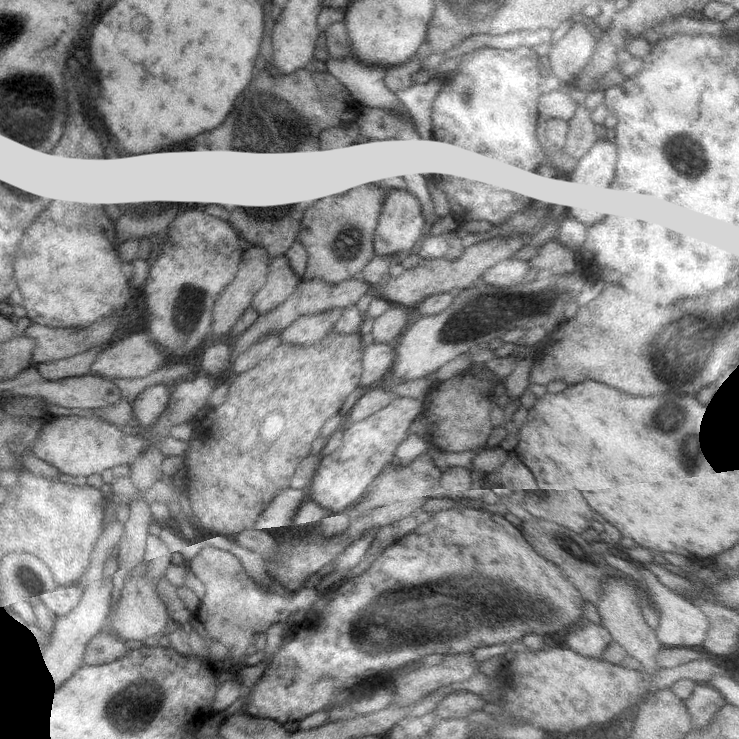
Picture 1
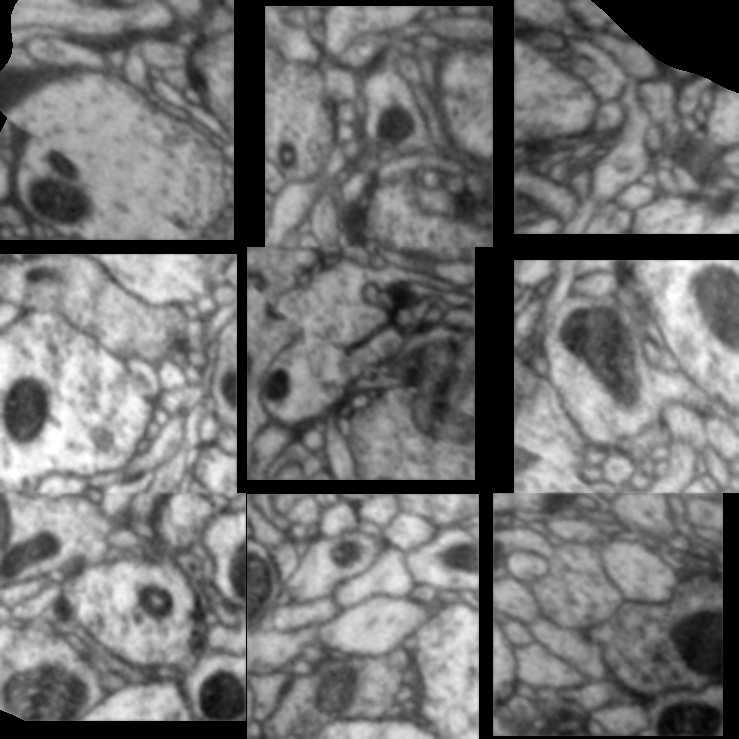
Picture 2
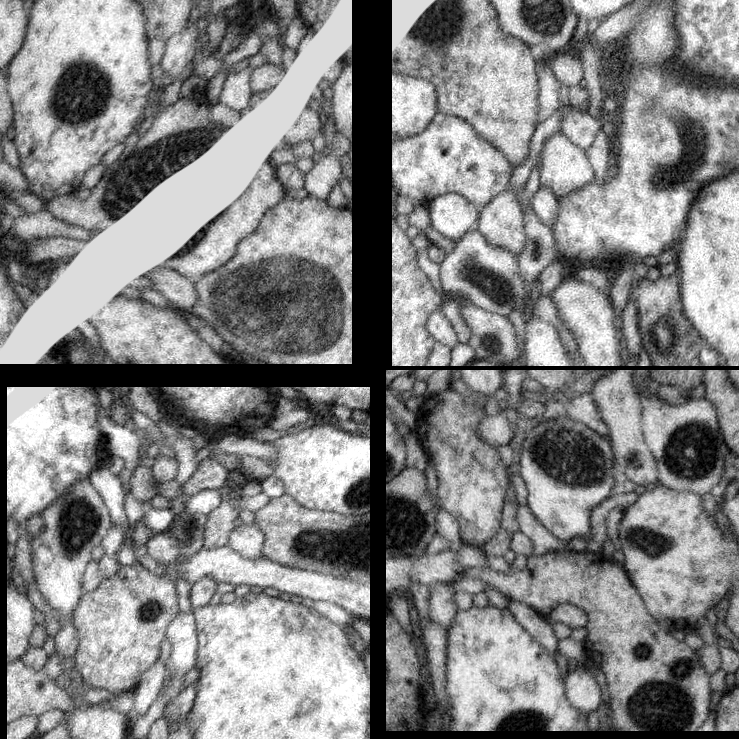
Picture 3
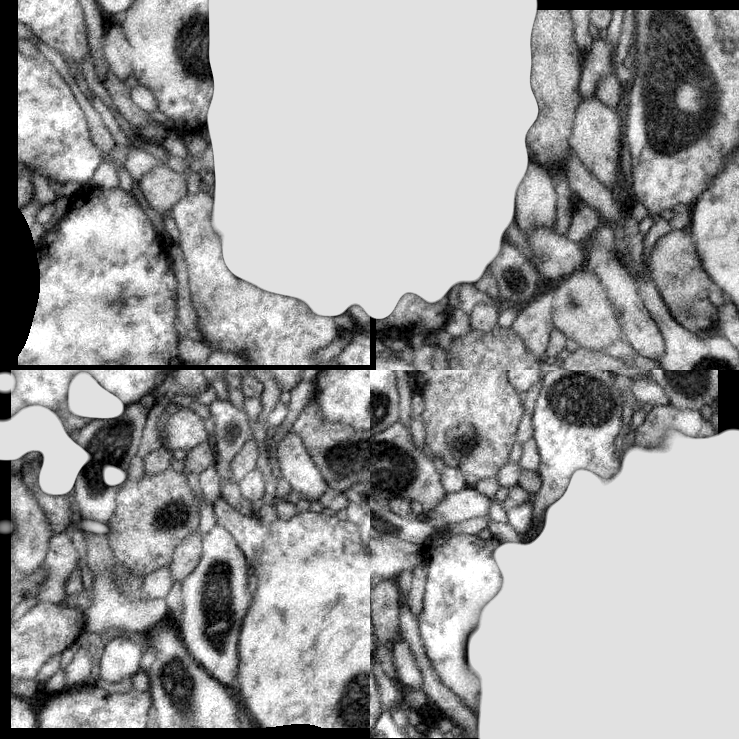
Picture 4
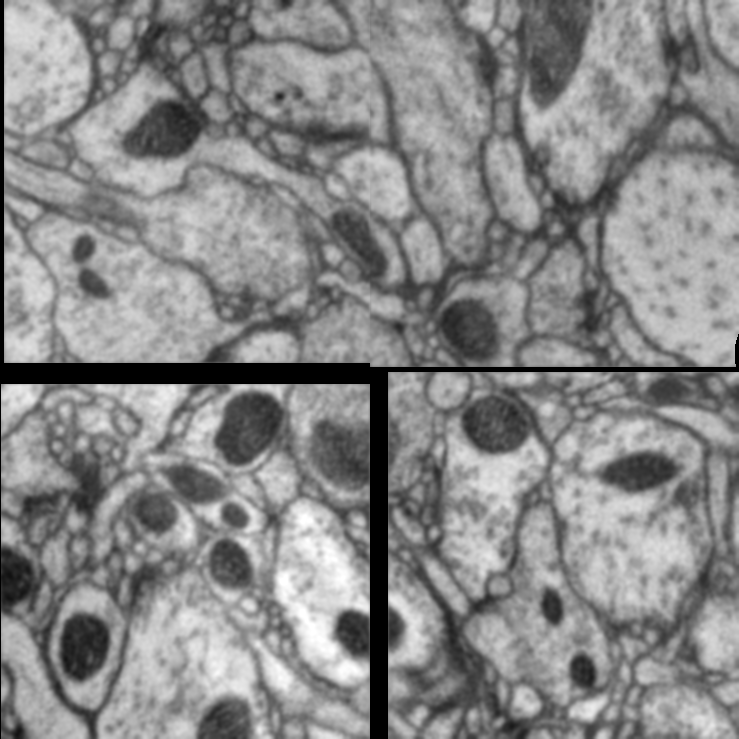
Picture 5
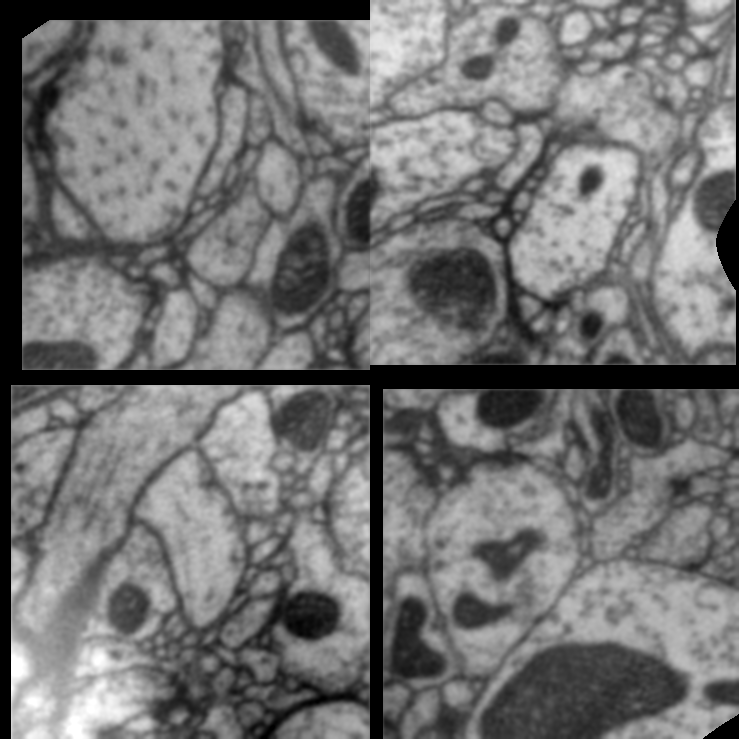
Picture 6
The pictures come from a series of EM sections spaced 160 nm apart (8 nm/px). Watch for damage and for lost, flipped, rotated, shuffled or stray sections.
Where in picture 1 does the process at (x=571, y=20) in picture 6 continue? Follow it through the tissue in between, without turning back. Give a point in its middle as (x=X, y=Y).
(x=593, y=173)

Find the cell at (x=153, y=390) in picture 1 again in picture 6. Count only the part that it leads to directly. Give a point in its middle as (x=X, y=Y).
(x=236, y=446)

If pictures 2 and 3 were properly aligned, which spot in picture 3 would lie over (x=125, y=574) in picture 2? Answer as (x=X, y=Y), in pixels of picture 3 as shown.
(x=639, y=576)

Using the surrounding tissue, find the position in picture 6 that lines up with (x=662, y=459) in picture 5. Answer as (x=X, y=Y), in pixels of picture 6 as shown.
(x=324, y=51)

